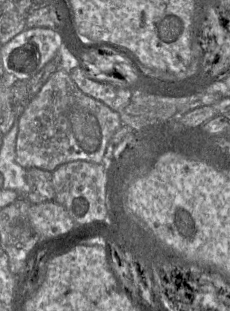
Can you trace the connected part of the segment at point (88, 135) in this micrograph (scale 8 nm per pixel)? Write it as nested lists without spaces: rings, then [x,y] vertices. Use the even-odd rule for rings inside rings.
[[[60,68],[49,77],[20,115],[16,162],[25,169],[34,167],[50,172],[77,160],[102,163],[107,145],[121,125],[118,112],[84,94],[69,72]]]

